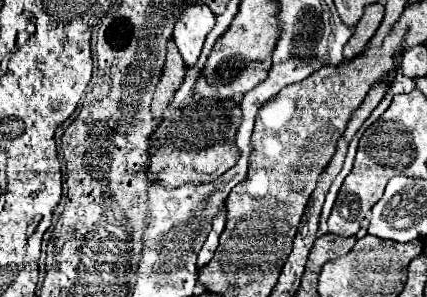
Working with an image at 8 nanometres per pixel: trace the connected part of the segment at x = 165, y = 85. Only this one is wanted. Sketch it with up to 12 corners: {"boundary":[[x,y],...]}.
{"boundary":[[175,42],[167,46],[167,62],[157,84],[153,120],[163,116],[183,84],[185,70]]}

